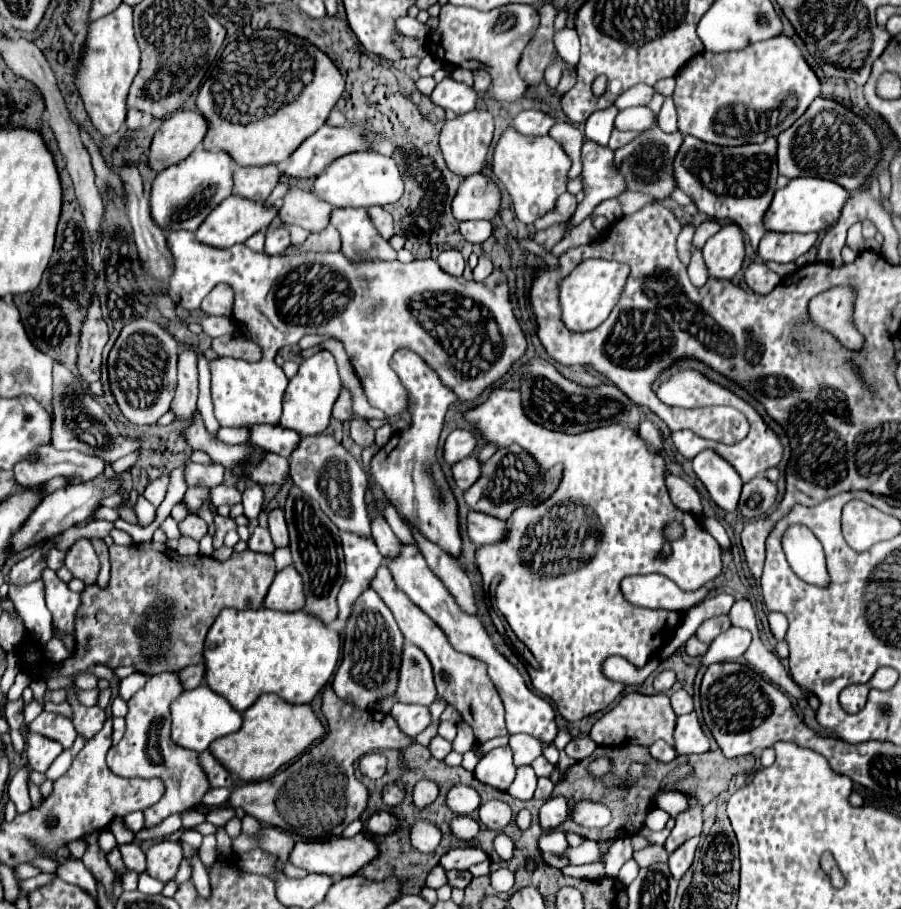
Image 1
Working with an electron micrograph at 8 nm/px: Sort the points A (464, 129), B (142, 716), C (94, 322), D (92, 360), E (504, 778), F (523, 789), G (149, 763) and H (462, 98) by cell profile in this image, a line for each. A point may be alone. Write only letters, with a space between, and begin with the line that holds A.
A
B G
C D
E
F
H

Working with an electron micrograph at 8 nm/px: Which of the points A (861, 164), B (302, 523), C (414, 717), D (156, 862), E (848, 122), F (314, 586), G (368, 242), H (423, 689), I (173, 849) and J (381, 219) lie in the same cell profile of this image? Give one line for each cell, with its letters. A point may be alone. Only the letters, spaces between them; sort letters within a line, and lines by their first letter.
A E
B F
C
D I
G
H
J

